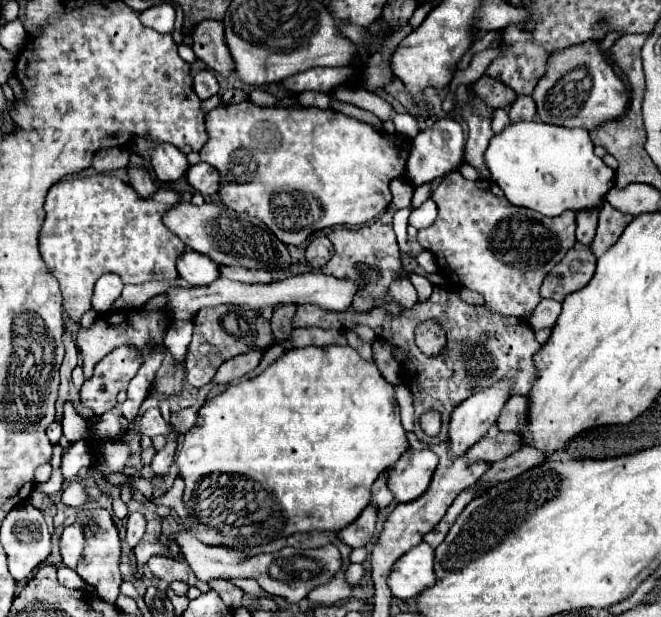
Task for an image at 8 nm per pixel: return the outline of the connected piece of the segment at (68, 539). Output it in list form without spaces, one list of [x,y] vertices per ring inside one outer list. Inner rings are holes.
[[[82,508],[78,509],[75,523],[71,527],[65,527],[61,535],[61,557],[65,567],[73,571],[77,571],[77,565],[83,557],[85,537],[83,537],[82,524],[88,520],[88,512]]]

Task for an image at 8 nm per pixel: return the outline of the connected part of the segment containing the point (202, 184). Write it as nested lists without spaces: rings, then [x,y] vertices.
[[[207,163],[191,165],[185,173],[185,179],[201,195],[213,195],[219,187],[219,173]]]

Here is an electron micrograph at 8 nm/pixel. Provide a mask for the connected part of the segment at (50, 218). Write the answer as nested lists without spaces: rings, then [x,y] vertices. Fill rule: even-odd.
[[[109,173],[65,179],[49,189],[39,251],[51,275],[59,281],[71,321],[79,321],[91,309],[91,291],[101,273],[117,273],[123,283],[133,285],[179,277],[175,263],[185,245],[163,227],[165,211],[177,203],[181,203],[181,195],[173,189],[159,189],[151,199],[139,199],[131,185]]]

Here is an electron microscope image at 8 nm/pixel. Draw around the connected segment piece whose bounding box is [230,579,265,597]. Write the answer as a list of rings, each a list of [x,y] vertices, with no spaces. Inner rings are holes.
[[[230,579],[230,581],[250,596],[259,597],[265,593],[254,579]]]

